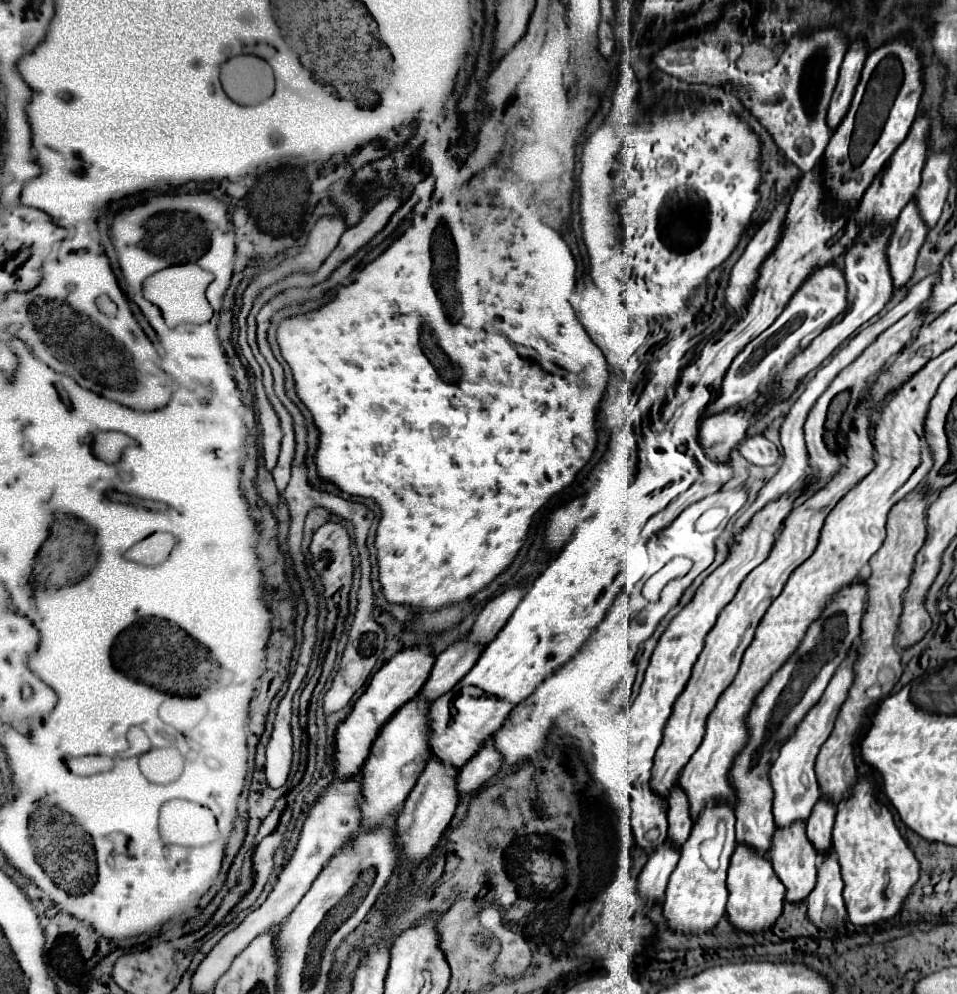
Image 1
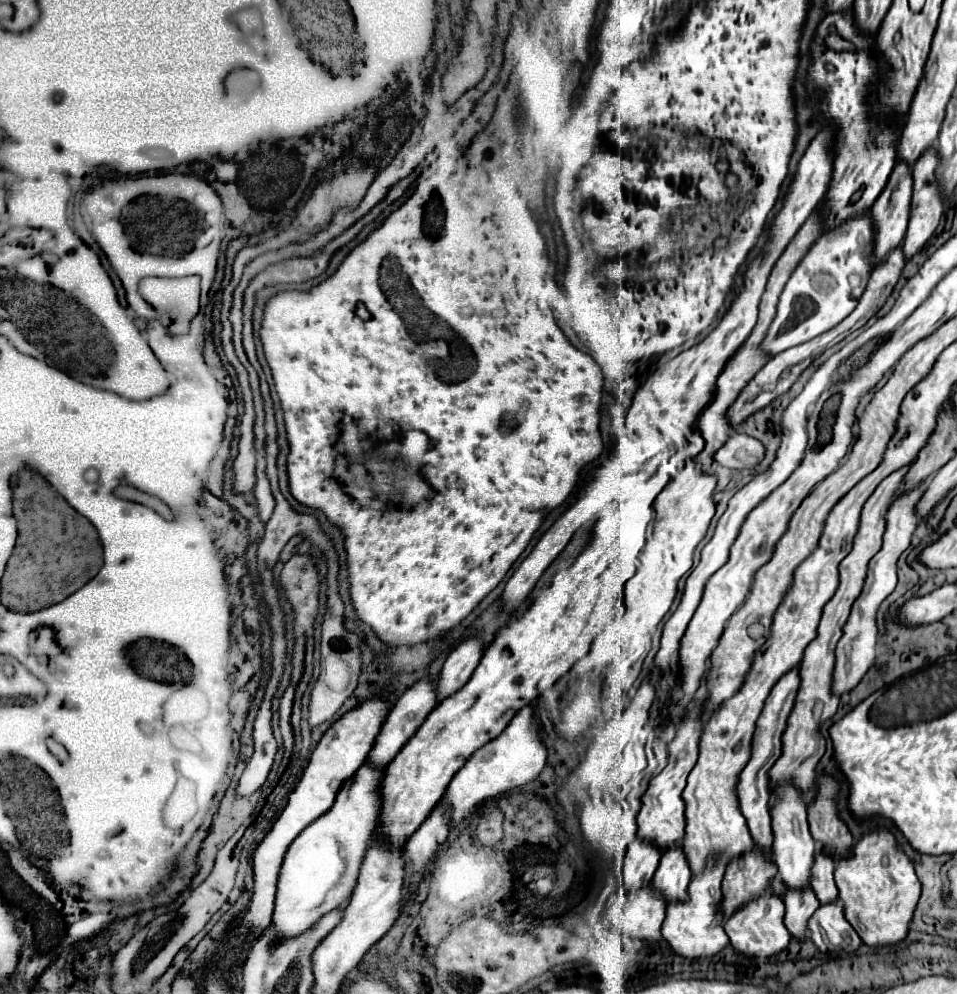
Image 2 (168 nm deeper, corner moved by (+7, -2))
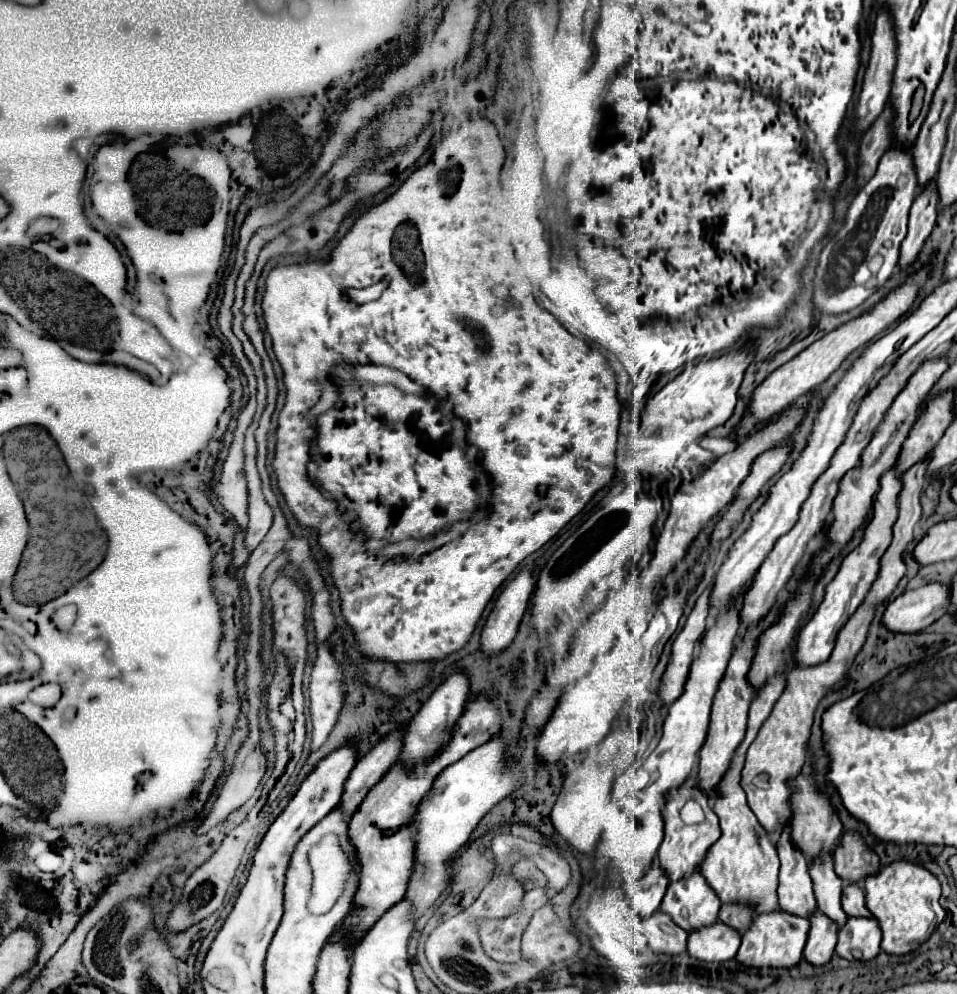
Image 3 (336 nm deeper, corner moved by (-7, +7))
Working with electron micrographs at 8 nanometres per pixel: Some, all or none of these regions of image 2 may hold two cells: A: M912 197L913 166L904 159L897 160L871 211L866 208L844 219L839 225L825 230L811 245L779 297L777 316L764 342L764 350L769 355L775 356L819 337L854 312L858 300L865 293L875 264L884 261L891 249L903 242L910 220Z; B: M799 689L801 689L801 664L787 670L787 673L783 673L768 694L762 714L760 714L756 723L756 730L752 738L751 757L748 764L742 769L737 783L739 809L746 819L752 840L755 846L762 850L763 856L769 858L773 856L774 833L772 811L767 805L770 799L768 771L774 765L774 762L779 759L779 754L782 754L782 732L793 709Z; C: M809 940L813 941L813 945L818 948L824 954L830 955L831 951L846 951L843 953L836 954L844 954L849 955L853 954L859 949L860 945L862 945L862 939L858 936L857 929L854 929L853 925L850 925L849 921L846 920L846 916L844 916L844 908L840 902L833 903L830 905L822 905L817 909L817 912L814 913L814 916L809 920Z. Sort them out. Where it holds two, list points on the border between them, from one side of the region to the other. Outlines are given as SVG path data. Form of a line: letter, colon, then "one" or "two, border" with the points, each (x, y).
A: two, border (871, 210), (875, 238), (875, 246), (873, 248), (875, 263)
B: one
C: one

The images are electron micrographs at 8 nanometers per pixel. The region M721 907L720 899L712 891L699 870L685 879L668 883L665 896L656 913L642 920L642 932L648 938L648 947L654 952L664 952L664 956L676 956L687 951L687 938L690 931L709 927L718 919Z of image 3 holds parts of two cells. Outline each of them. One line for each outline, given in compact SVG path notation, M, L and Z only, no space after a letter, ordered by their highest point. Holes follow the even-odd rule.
M699 870L685 879L668 883L659 910L669 914L686 933L709 927L718 919L720 899Z
M661 910L648 916L648 920L642 920L642 932L648 938L648 947L654 952L664 952L665 957L687 951L689 933L677 927L671 916Z

